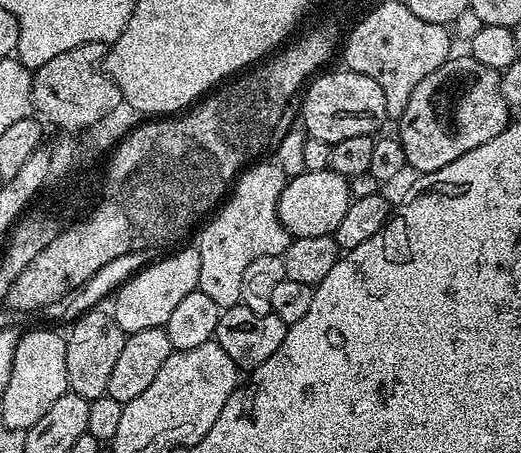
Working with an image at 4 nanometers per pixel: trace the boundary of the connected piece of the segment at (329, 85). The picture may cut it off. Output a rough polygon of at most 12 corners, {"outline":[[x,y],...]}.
{"outline":[[345,69],[311,78],[307,136],[331,145],[377,136],[384,89]]}

